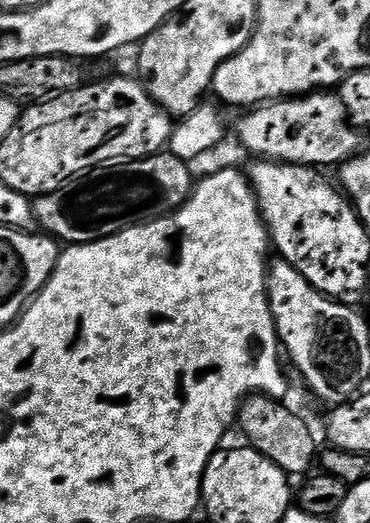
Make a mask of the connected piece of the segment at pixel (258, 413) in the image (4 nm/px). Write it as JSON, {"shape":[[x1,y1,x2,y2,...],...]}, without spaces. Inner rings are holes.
{"shape":[[249,395,245,397,243,405,240,406,238,414,238,429,248,436,247,444,257,449,266,459,278,463,285,473,307,474,308,468,314,465,318,457,316,449,316,437,312,429,292,409,284,406,283,400,263,395]]}

